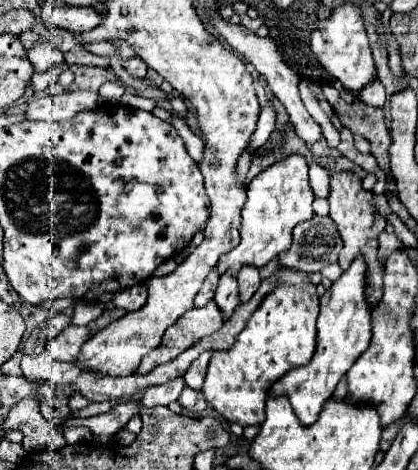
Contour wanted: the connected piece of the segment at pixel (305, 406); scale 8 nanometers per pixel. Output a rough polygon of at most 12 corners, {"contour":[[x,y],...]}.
{"contour":[[366,263],[320,297],[312,361],[268,391],[312,425],[368,349]]}

